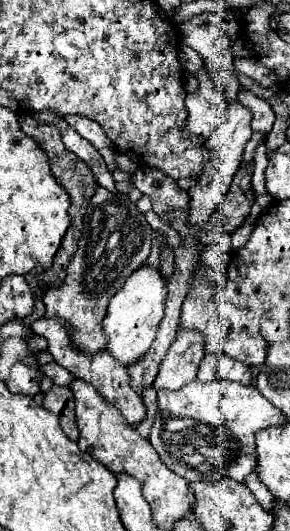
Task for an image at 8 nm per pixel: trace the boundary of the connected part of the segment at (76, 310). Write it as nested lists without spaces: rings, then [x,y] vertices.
[[[97,184],[95,194],[89,200],[89,206],[85,210],[85,220],[83,220],[83,234],[79,238],[79,250],[73,256],[73,260],[67,266],[67,276],[63,280],[63,284],[59,284],[53,290],[47,290],[43,294],[43,302],[45,302],[45,316],[61,316],[69,322],[71,330],[71,338],[75,342],[75,346],[79,346],[85,352],[98,352],[107,344],[107,338],[101,328],[103,316],[107,314],[107,304],[111,300],[111,296],[123,286],[125,278],[135,272],[145,258],[151,252],[151,242],[153,242],[153,230],[145,220],[145,214],[137,208],[137,204],[133,204],[129,200],[129,196],[119,194],[119,192],[109,192],[105,188],[101,188]]]

